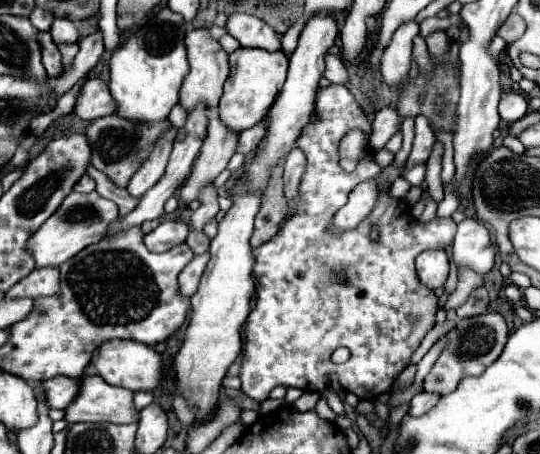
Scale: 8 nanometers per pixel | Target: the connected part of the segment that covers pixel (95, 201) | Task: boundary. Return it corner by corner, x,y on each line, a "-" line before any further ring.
71,192
59,210
31,236
29,240
29,252
35,258
37,268
41,266
61,266
65,260
73,258
83,248
103,240
107,236
107,228
119,218
119,212
111,200
101,198
97,192
79,194

